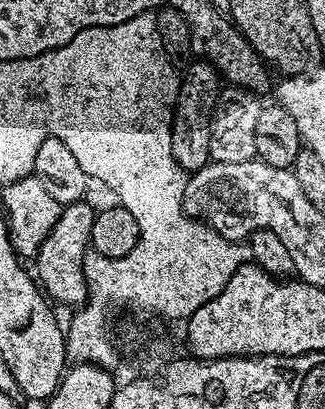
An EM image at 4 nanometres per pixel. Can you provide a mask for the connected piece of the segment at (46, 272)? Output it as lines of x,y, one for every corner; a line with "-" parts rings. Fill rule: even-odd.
82,199
74,205
62,208
61,218
57,220
55,227
51,227
47,239
43,239
35,258
36,280
58,306
81,305
90,300
87,283
84,281
83,259
85,251
90,248
91,227
95,223
97,213
87,202
88,200

